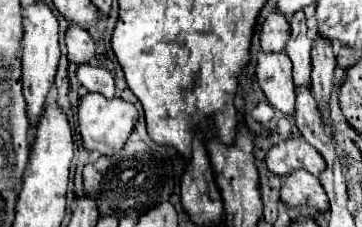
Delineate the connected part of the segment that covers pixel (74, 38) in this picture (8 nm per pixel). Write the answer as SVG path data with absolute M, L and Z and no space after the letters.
M74 24L68 26L66 46L68 46L68 60L74 64L88 64L96 56L92 36L80 26Z

